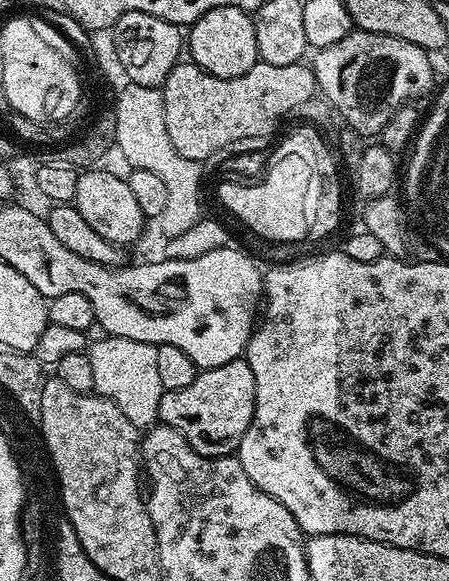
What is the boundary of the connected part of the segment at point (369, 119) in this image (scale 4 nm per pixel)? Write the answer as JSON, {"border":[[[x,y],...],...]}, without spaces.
{"border":[[[355,29],[343,41],[335,41],[335,45],[322,47],[311,60],[313,75],[317,79],[320,94],[329,100],[346,124],[359,131],[361,135],[376,136],[391,121],[391,117],[399,108],[410,101],[417,101],[433,87],[433,63],[430,52],[411,41],[403,41],[399,37],[380,35]]]}

